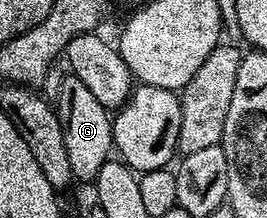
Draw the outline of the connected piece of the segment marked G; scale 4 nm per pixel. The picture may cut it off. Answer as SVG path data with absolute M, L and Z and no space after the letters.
M74 76L60 86L60 91L54 97L56 115L62 124L62 140L66 143L66 156L70 160L73 179L91 183L102 172L102 164L106 164L113 157L114 143L112 141L113 115L105 106L98 104L98 100Z

